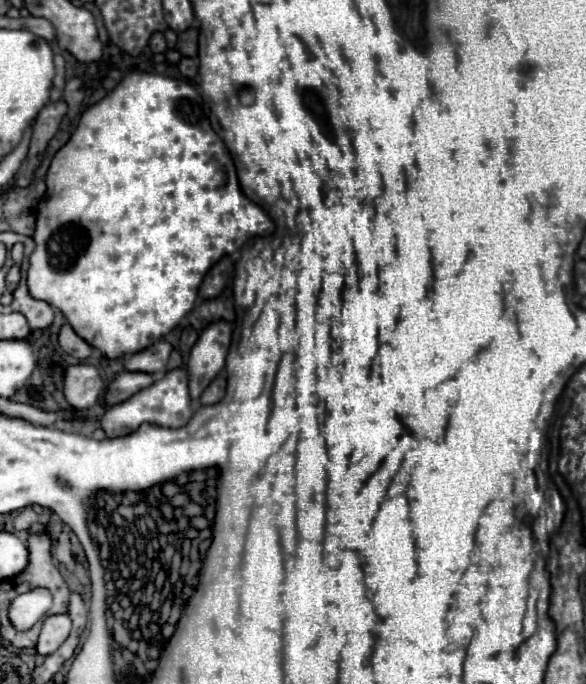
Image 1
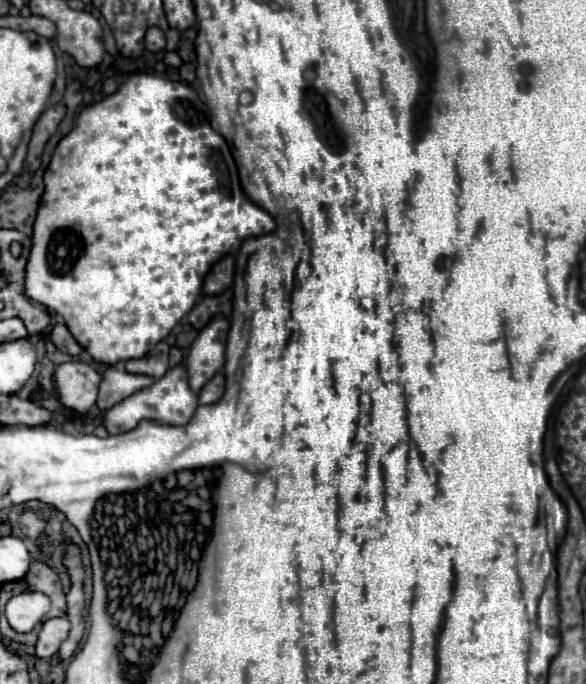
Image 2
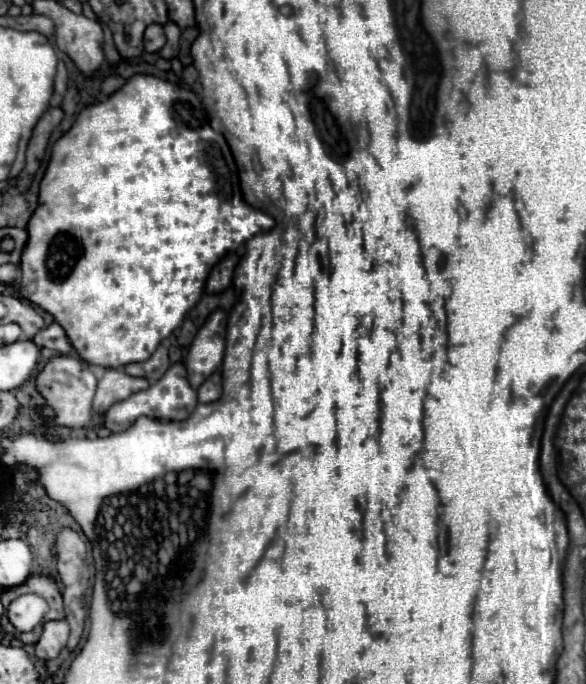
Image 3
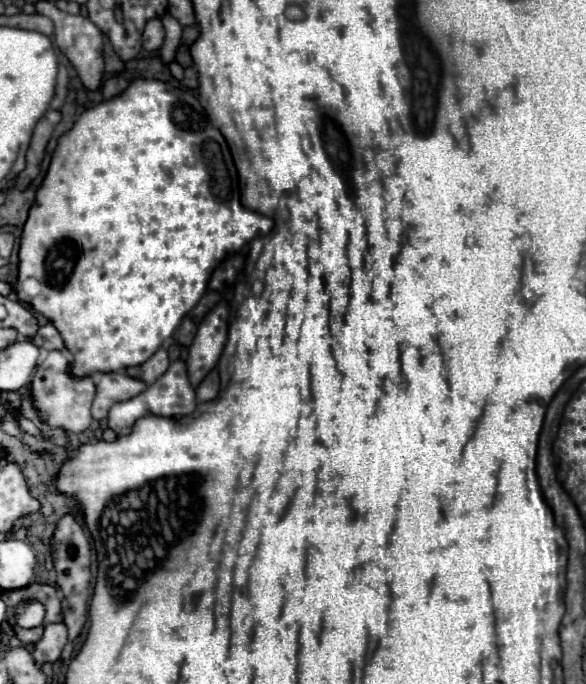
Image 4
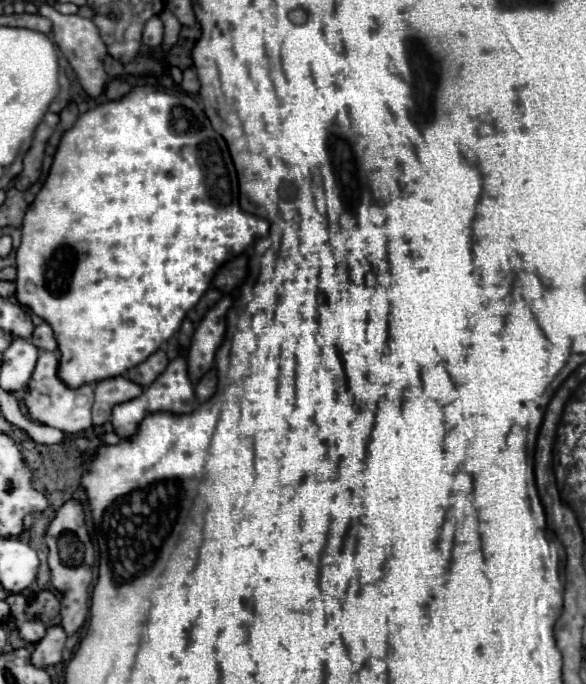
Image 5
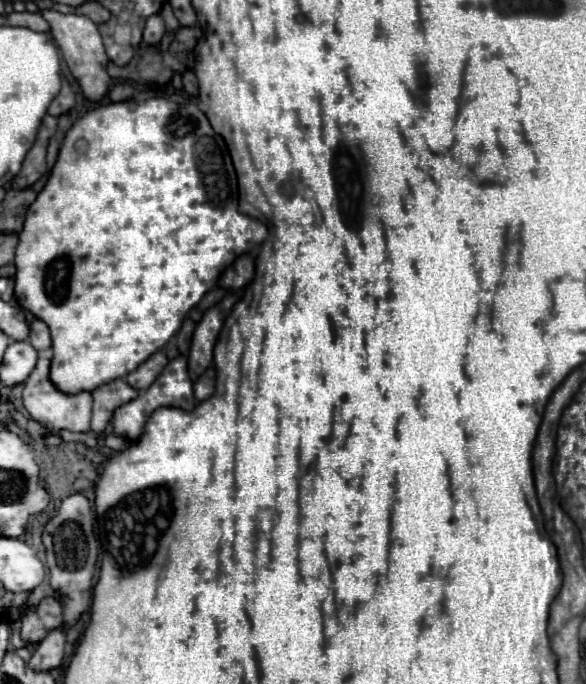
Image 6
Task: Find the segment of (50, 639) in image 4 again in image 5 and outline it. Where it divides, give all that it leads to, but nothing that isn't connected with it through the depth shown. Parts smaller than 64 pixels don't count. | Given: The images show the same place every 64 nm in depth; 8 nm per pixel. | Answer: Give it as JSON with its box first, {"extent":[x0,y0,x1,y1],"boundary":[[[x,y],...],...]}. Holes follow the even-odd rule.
{"extent":[32,626,66,668],"boundary":[[[50,626],[46,636],[36,644],[36,650],[32,654],[32,664],[36,668],[54,666],[62,660],[62,650],[66,642],[66,632],[62,626]]]}

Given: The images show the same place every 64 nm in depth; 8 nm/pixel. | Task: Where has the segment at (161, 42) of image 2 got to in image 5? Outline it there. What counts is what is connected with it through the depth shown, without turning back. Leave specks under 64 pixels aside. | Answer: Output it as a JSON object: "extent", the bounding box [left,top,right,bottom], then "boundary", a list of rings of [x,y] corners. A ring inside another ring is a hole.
{"extent":[142,16,164,48],"boundary":[[[152,16],[144,26],[144,36],[142,36],[144,46],[148,46],[148,48],[160,46],[162,44],[162,36],[164,36],[164,26],[162,26],[158,16]]]}

